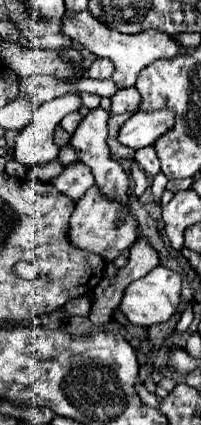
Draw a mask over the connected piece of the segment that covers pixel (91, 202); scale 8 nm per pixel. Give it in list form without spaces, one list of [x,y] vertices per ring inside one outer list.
[[[95,184],[85,196],[75,204],[75,212],[69,220],[69,240],[73,240],[75,246],[101,254],[107,262],[115,260],[123,250],[131,248],[133,242],[139,236],[139,222],[133,216],[133,212],[115,200],[107,200],[105,194],[101,194],[99,186]]]

